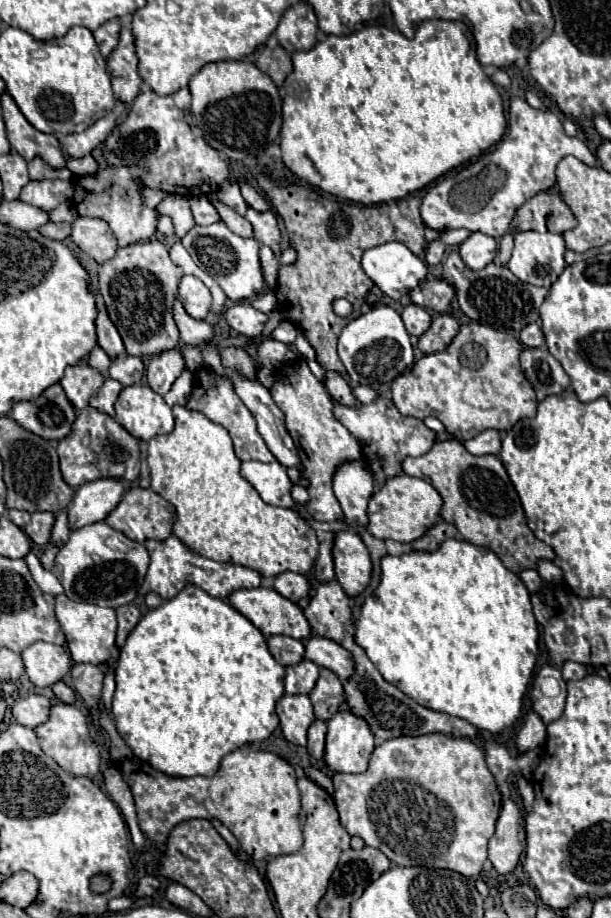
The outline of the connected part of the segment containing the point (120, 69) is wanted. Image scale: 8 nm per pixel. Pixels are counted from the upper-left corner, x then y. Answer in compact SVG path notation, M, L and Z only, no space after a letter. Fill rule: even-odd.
M125 25L117 49L107 57L107 69L111 75L115 97L125 105L133 105L143 85L143 79L137 73L137 63L139 61L133 47L133 35L131 29Z

